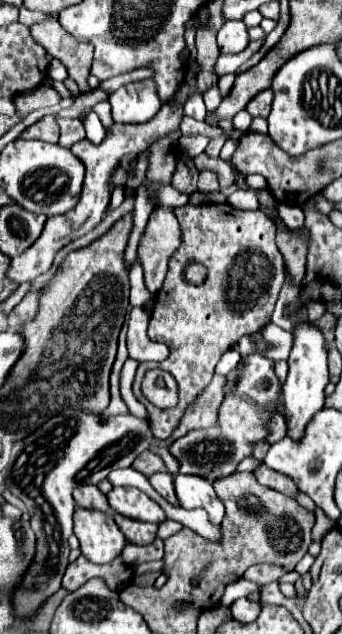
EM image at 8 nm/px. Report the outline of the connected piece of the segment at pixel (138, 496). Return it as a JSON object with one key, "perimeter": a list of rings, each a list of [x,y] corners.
{"perimeter":[[[116,486],[108,492],[108,502],[112,512],[132,516],[134,520],[142,522],[164,522],[166,514],[156,500],[152,500],[146,492],[132,488],[132,486]]]}

